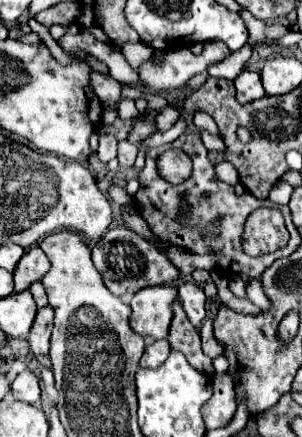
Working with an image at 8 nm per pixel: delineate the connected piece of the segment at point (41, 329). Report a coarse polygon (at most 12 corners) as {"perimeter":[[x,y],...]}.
{"perimeter":[[39,308],[29,334],[29,346],[37,360],[49,360],[53,308]]}

